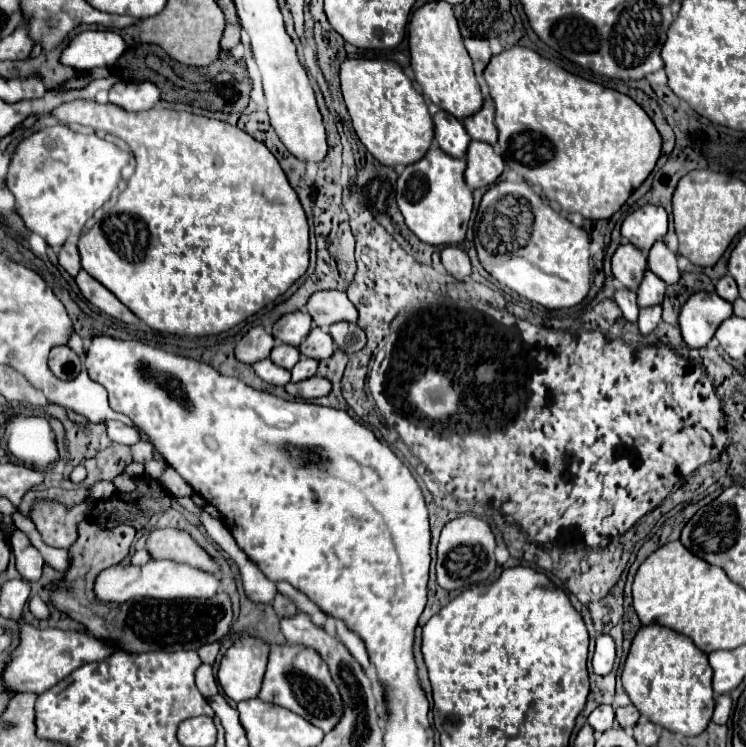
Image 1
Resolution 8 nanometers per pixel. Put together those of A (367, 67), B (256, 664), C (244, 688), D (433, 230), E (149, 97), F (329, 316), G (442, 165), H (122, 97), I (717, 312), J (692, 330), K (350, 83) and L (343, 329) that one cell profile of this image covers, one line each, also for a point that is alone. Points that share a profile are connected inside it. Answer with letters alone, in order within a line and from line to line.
A K
B C
D G
E H
F
I J
L

